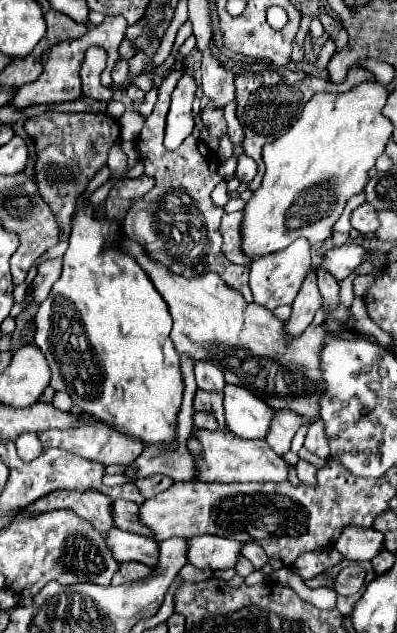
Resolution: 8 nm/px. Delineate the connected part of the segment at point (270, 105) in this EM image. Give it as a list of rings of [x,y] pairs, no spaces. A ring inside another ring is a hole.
[[[274,68],[274,70],[262,70],[256,74],[240,74],[234,82],[236,82],[236,118],[244,128],[246,140],[244,140],[244,154],[250,156],[256,164],[258,164],[258,172],[252,178],[252,182],[248,182],[248,190],[258,190],[262,176],[265,172],[265,164],[262,160],[262,146],[266,142],[276,140],[278,136],[282,136],[286,130],[290,130],[290,126],[300,118],[302,108],[306,106],[306,102],[318,94],[318,92],[346,92],[352,90],[354,86],[360,86],[362,82],[372,82],[374,76],[372,72],[364,70],[364,68],[352,68],[348,72],[348,78],[344,84],[334,84],[334,82],[324,82],[320,78],[310,78],[302,72],[290,72],[288,68]]]

